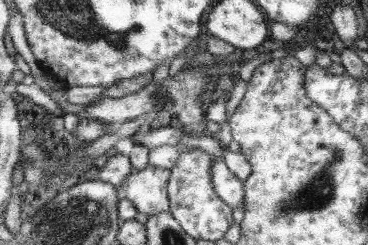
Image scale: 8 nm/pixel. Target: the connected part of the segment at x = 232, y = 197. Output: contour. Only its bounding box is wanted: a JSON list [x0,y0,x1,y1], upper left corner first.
[213,157,244,208]

